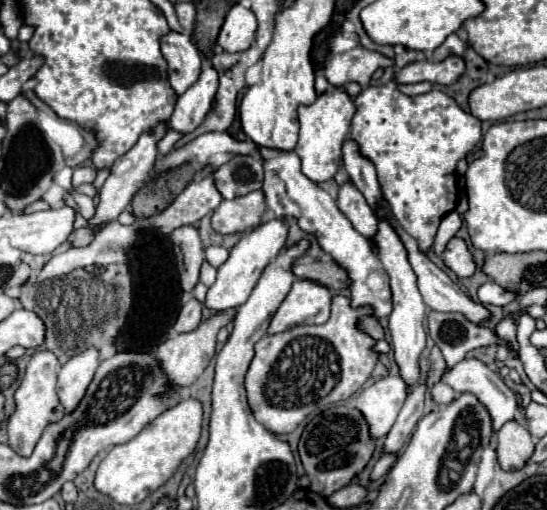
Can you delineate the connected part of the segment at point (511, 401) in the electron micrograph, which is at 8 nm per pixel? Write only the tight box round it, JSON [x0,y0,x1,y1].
[443,359,517,445]

